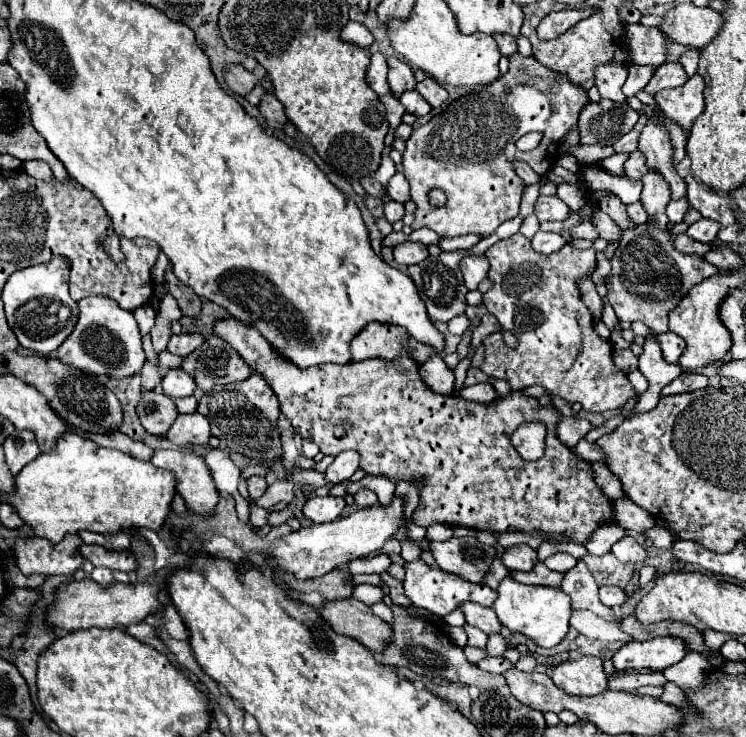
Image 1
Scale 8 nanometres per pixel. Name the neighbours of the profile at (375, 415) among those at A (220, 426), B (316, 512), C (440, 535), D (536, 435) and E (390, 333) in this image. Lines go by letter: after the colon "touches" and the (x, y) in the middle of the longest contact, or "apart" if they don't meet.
A: touches (270, 387)
B: apart
C: touches (440, 523)
D: touches (543, 440)
E: touches (388, 359)

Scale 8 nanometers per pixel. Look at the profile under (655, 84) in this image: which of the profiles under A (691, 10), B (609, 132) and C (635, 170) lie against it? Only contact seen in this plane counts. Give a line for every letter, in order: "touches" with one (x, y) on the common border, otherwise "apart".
A: apart
B: apart
C: apart

